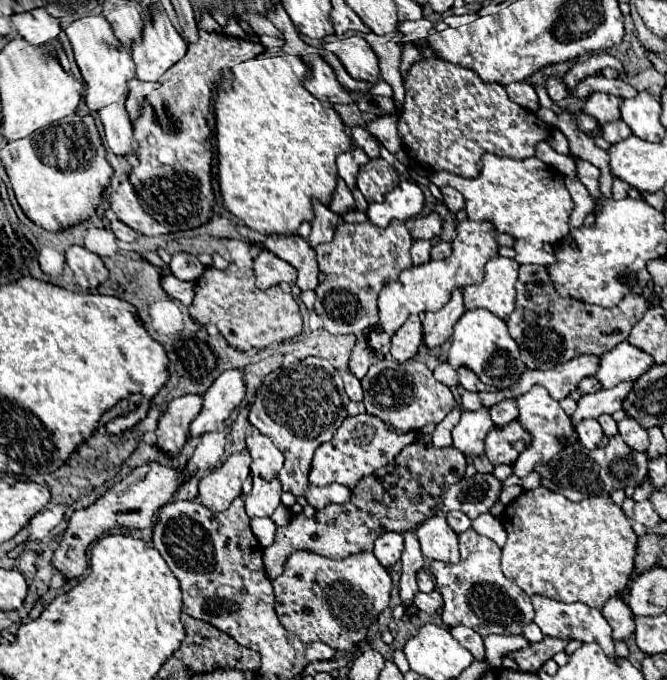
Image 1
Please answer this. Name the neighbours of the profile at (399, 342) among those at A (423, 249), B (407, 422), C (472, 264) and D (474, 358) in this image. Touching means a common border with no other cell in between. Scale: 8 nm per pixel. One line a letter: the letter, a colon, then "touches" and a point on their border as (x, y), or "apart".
A: apart
B: touches (401, 362)
C: touches (402, 324)
D: apart

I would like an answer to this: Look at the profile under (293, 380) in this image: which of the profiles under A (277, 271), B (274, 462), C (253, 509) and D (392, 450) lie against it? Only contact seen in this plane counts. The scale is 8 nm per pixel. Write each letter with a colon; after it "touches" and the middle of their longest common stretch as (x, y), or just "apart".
A: apart
B: touches (274, 446)
C: touches (280, 483)
D: touches (312, 461)

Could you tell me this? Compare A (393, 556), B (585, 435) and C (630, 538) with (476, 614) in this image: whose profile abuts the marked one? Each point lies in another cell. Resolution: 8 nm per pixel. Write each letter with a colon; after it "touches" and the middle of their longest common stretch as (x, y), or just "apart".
A: apart
B: apart
C: touches (510, 577)

